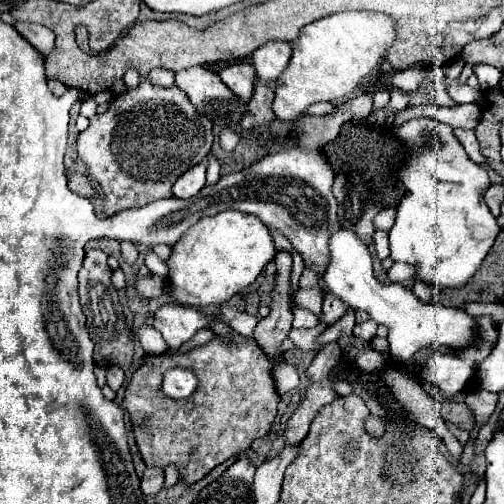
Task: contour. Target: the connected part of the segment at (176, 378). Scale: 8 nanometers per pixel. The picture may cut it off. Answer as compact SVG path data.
M169 369L163 377L163 393L171 399L189 397L197 387L197 377L189 369Z

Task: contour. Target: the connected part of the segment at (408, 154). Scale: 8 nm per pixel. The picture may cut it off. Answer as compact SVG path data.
M417 117L403 125L393 125L387 133L405 147L405 161L397 179L407 189L407 195L397 205L395 225L389 231L391 259L413 265L417 279L441 289L465 285L501 233L483 199L491 185L487 171L469 159L453 135L453 127L437 119Z

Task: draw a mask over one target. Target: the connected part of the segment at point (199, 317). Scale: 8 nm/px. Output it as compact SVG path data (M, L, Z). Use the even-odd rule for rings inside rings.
M161 305L155 311L155 329L171 349L187 343L199 329L209 327L211 317L187 305Z

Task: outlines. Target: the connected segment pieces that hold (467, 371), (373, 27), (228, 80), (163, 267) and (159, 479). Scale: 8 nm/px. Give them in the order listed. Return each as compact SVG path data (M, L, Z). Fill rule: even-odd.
M479 317L475 319L477 325L481 327L481 347L465 349L465 351L455 351L455 355L441 354L434 352L426 360L427 368L423 377L431 379L441 395L445 399L451 399L457 395L467 381L473 377L475 369L479 363L493 351L495 341L497 341L497 327L489 317Z
M347 11L317 19L305 25L291 43L293 57L285 73L277 79L273 111L277 119L297 121L305 109L317 101L339 103L353 93L365 77L377 69L395 41L395 21L385 13Z
M249 61L233 63L219 73L221 81L243 101L249 101L255 85L255 67Z
M149 251L149 253L145 255L145 265L149 267L149 271L151 271L153 275L163 278L168 275L167 263L165 263L165 261L161 261L153 251Z
M147 467L141 477L141 491L145 495L155 495L163 487L163 471L157 467Z

